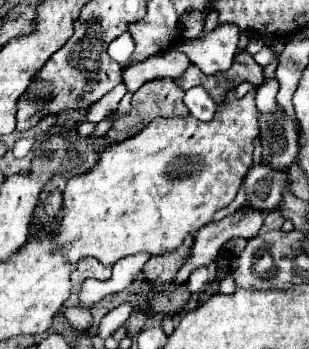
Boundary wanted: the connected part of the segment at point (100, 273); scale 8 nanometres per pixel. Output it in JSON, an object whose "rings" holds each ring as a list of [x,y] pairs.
{"rings":[[[84,258],[78,262],[78,268],[72,272],[72,282],[74,282],[74,286],[80,286],[86,280],[86,276],[96,278],[100,282],[106,282],[106,280],[110,280],[110,274],[112,274],[112,270],[102,266],[98,260]]]}

